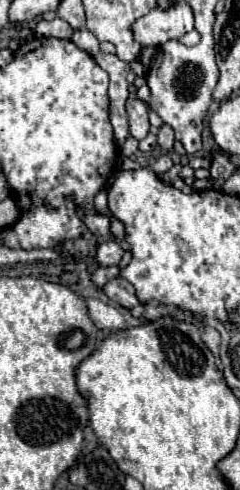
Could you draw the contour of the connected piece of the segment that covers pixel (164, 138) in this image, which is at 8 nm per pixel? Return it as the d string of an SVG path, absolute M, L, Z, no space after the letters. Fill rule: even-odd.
M162 125L162 127L160 127L158 145L160 145L164 151L174 151L174 131L170 129L170 125Z

